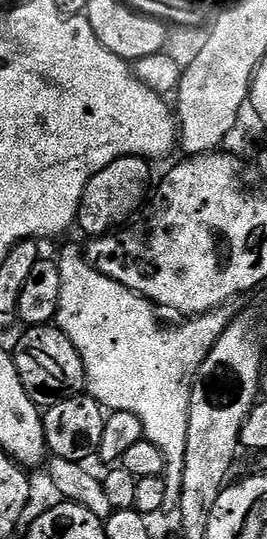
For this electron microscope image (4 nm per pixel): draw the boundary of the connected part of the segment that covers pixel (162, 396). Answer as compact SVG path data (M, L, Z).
M76 247L62 248L58 262L62 273L62 297L58 301L55 322L66 333L66 337L70 337L74 349L78 349L78 357L82 357L87 394L97 399L101 407L109 412L134 413L134 417L142 421L144 437L156 443L162 453L164 475L175 476L186 469L186 425L190 421L192 380L218 337L237 316L243 314L245 298L236 296L205 314L180 321L184 323L177 326L163 327L155 306L148 299L143 299L136 291L126 289L126 285L94 269L88 264L88 256L81 248L80 251Z

